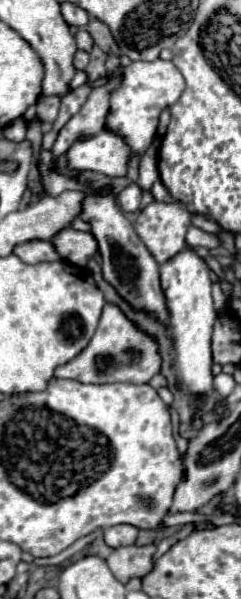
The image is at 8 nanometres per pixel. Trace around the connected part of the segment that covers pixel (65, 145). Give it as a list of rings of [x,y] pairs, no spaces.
[[[108,83],[108,85],[96,87],[90,93],[90,97],[82,105],[82,109],[60,129],[60,133],[54,141],[54,147],[52,147],[54,157],[66,153],[74,145],[78,135],[82,135],[82,133],[94,135],[94,133],[104,131],[106,115],[108,115],[108,109],[110,109],[110,97],[118,87],[120,87],[118,83]]]

